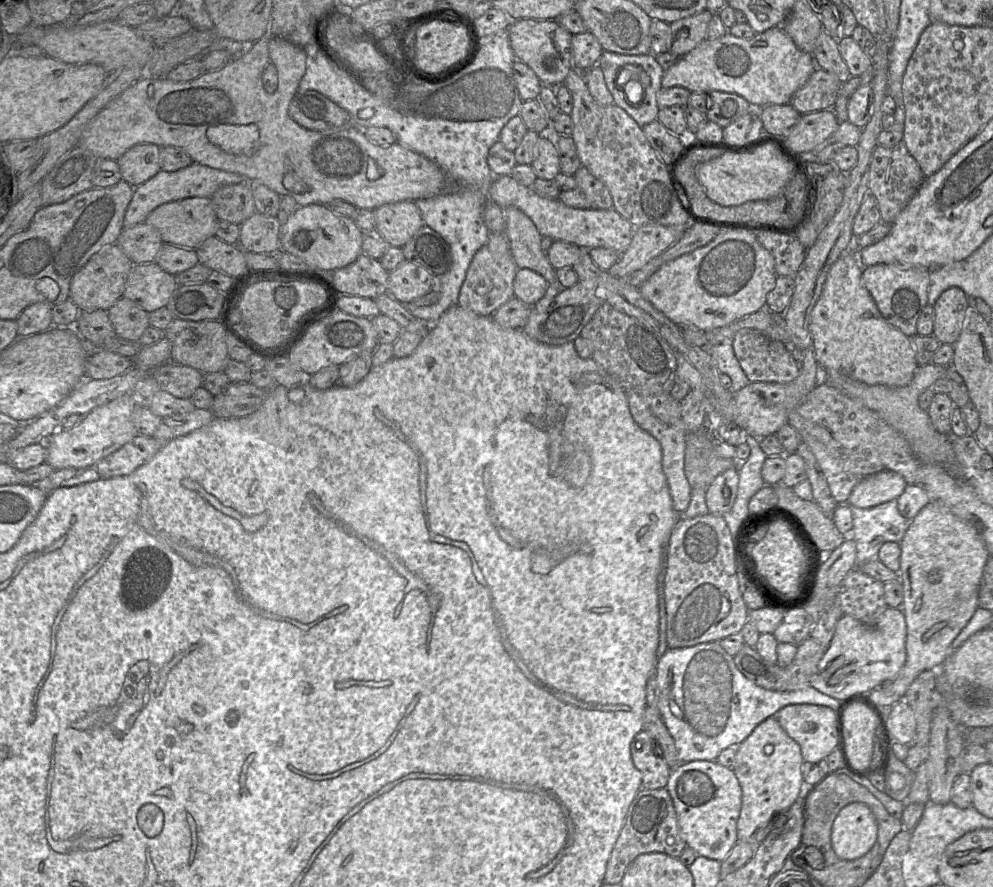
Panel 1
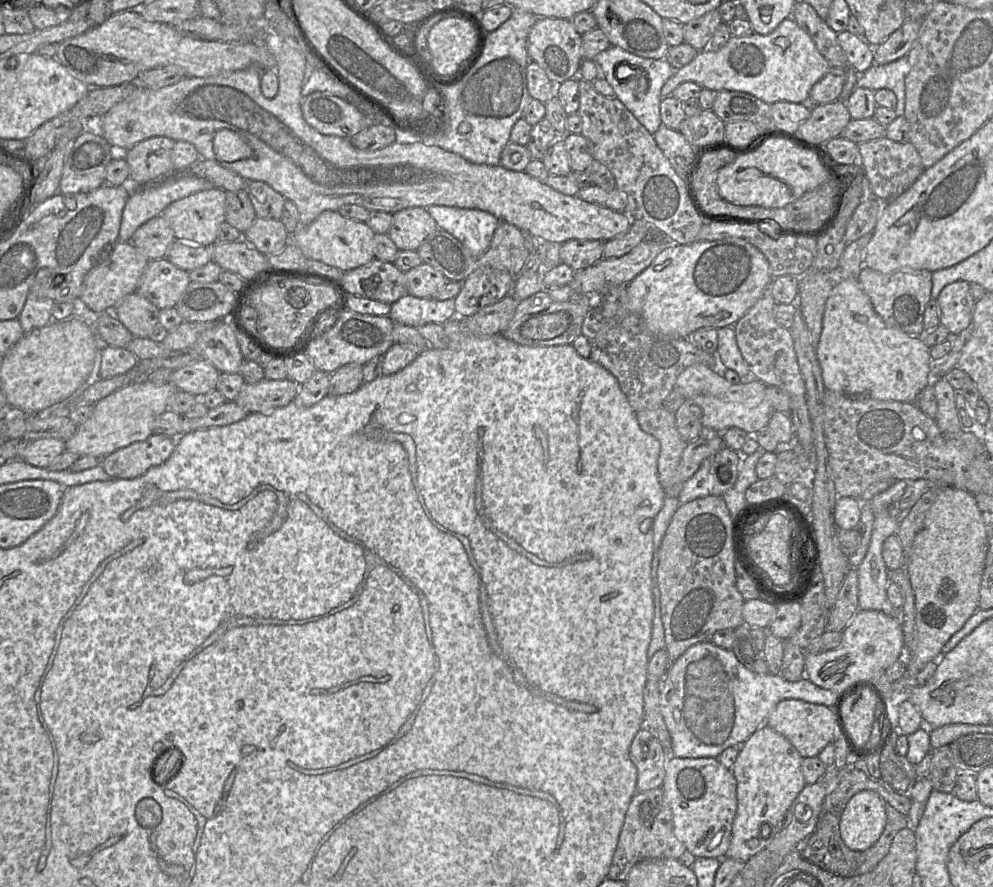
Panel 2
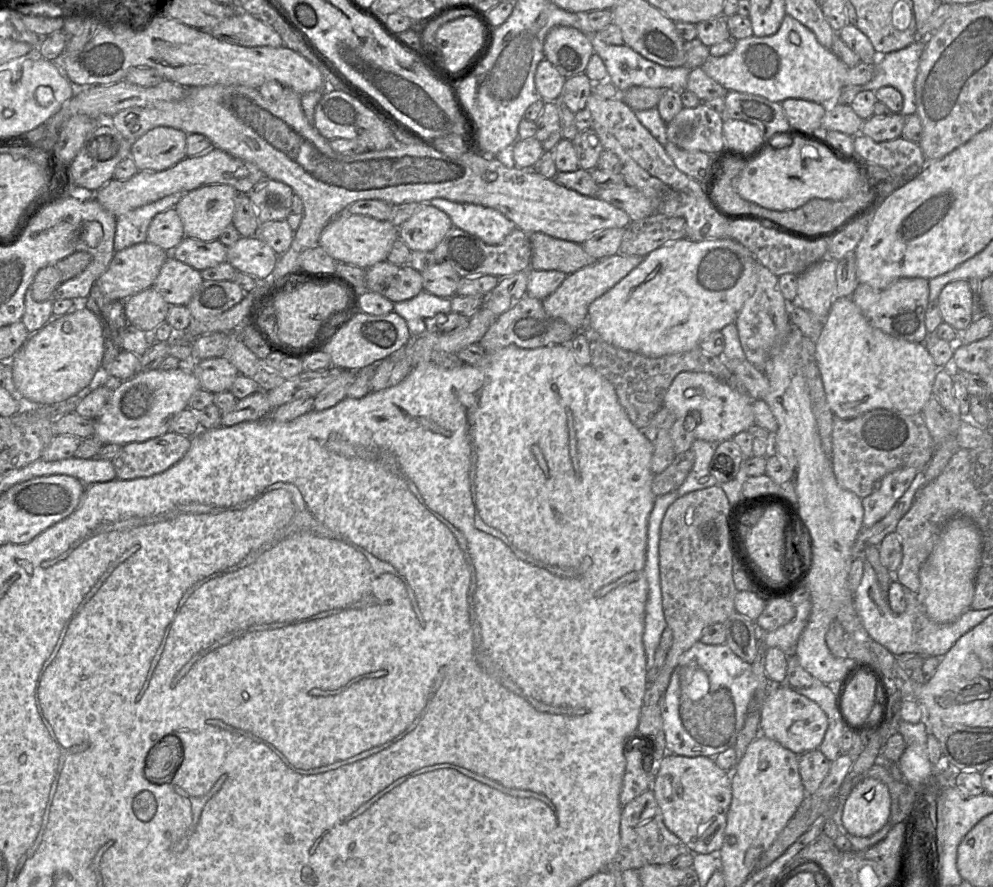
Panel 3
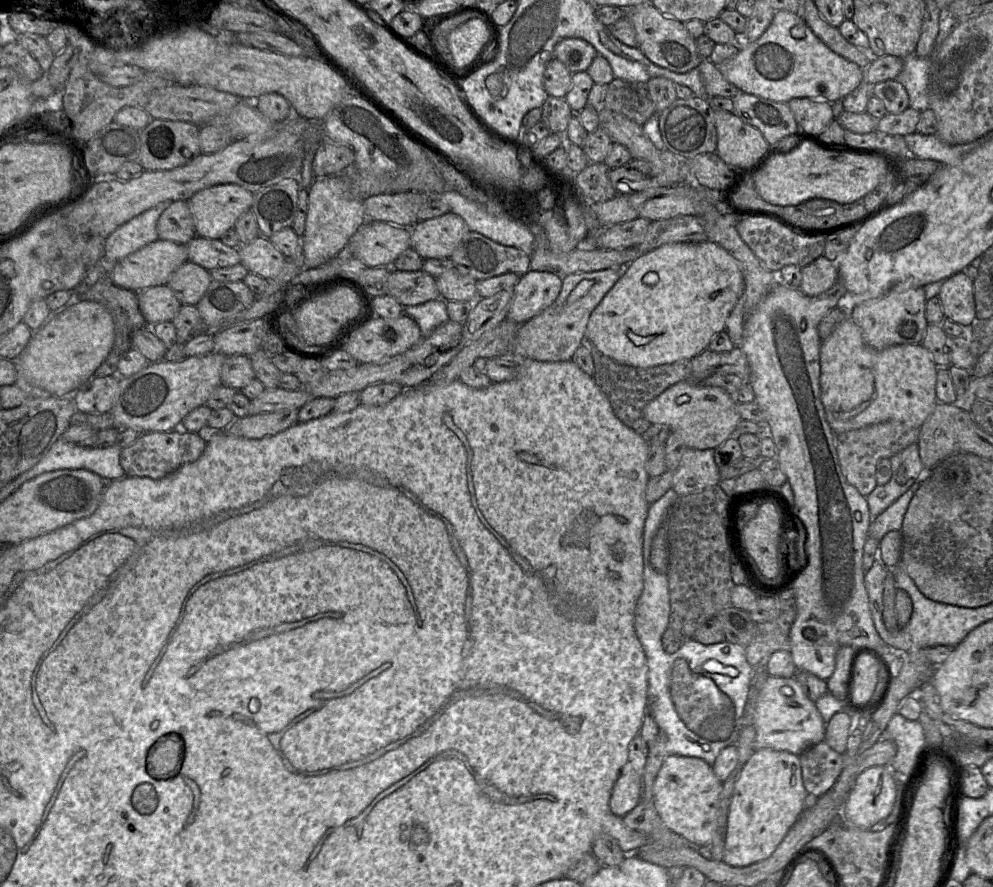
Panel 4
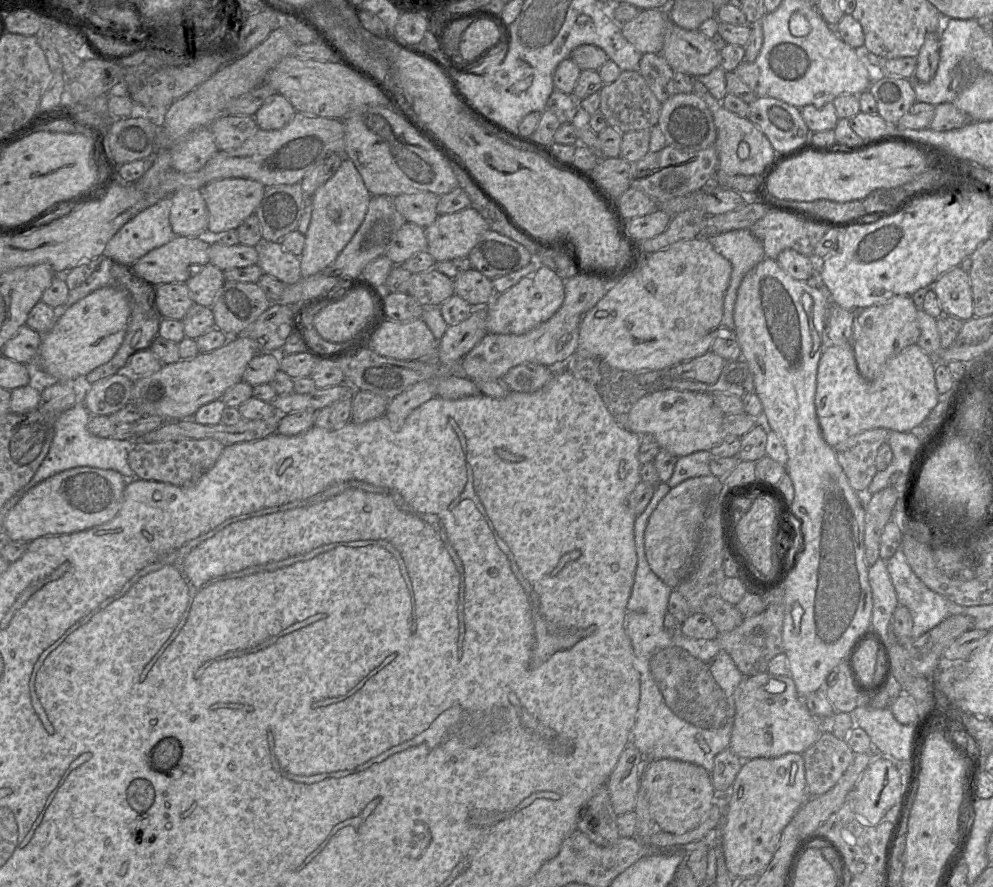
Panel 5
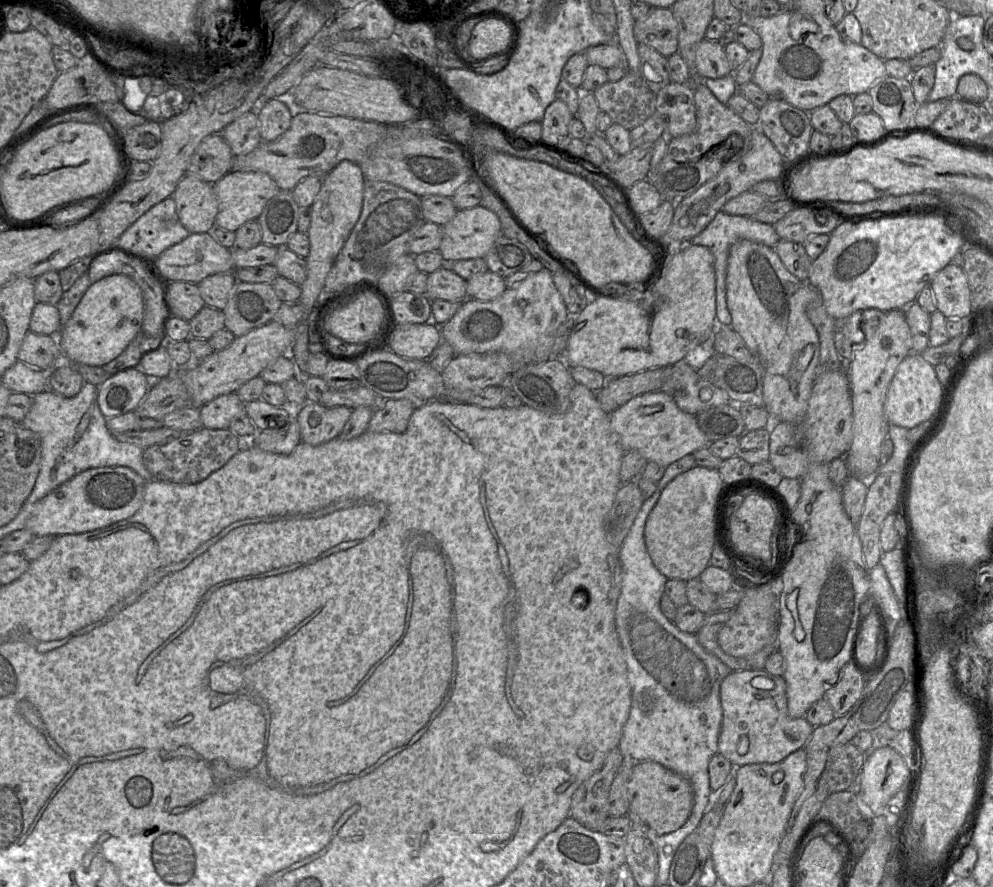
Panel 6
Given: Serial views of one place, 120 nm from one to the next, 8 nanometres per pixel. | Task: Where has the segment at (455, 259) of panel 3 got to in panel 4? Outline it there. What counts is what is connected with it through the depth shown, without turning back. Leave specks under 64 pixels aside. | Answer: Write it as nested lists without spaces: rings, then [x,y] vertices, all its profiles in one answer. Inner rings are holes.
[[[468,231],[450,255],[454,267],[462,274],[482,280],[513,272],[518,275],[530,270],[530,255],[521,249],[505,246]]]

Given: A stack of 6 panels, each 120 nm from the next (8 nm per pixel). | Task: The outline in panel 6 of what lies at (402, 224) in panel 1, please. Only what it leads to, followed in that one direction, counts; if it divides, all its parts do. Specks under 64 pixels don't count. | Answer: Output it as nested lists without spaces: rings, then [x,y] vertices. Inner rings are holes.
[[[482,206],[458,210],[456,215],[441,226],[439,252],[446,263],[458,260],[484,258],[501,236],[500,220],[495,213]]]

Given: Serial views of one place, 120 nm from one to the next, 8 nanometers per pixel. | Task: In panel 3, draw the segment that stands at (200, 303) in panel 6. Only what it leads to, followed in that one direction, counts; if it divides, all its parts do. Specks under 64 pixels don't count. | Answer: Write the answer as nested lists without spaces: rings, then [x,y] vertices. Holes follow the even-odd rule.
[[[152,287],[129,297],[123,303],[128,323],[148,334],[166,321],[170,308],[170,304]]]

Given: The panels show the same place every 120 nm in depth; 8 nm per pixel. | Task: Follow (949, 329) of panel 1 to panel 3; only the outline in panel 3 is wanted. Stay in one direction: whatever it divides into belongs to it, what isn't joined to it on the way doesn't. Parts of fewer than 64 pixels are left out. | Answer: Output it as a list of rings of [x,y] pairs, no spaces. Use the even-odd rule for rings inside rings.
[[[969,280],[948,283],[938,299],[943,322],[964,332],[973,322],[973,297]]]

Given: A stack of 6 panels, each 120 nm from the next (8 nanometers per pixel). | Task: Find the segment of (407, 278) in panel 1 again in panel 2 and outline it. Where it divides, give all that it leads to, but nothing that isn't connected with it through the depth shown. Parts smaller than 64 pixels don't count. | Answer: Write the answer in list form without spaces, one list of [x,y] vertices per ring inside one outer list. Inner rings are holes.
[[[426,263],[404,272],[404,276],[407,294],[418,298],[433,298],[448,282],[442,272]]]

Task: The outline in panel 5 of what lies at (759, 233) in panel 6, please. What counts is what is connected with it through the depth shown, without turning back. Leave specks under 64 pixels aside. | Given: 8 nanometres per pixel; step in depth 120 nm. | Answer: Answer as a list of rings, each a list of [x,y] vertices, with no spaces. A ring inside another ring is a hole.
[[[749,229],[733,230],[707,239],[732,266],[729,287],[724,296],[721,325],[734,331],[738,289],[747,273],[766,259],[764,247]]]

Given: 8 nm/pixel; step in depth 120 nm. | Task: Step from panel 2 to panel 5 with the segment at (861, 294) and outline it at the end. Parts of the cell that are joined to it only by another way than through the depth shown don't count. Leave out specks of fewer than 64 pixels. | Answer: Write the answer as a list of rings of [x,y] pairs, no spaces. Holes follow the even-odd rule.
[[[917,344],[908,346],[907,348],[903,349],[898,354],[891,357],[877,377],[873,381],[866,381],[860,375],[857,364],[855,361],[855,356],[852,347],[841,347],[841,346],[834,346],[834,345],[827,345],[826,349],[822,353],[818,364],[818,371],[817,371],[817,378],[816,378],[816,393],[815,393],[815,410],[816,416],[819,423],[819,427],[821,430],[821,434],[825,442],[831,446],[832,448],[836,447],[838,444],[844,442],[848,438],[860,434],[864,431],[869,431],[873,429],[886,429],[889,431],[898,431],[898,432],[910,432],[913,428],[919,426],[930,414],[933,408],[937,405],[940,400],[940,394],[938,393],[936,387],[936,380],[935,380],[935,368],[937,365],[937,361],[927,355],[921,347]]]

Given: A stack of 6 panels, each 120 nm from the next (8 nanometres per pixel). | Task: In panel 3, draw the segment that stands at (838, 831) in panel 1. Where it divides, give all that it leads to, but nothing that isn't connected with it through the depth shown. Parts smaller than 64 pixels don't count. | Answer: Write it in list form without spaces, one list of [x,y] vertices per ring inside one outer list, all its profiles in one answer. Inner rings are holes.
[[[865,778],[848,795],[842,823],[851,835],[868,837],[888,822],[890,810],[891,797],[887,785],[875,778]]]

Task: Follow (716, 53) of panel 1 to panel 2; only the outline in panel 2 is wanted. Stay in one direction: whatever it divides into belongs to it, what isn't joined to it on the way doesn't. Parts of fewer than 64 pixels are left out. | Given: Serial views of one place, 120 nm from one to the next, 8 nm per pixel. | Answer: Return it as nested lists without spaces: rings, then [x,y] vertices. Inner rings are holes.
[[[792,17],[784,19],[772,33],[732,36],[717,51],[701,50],[695,58],[676,70],[661,89],[663,98],[683,82],[691,81],[712,91],[741,91],[773,104],[779,101],[808,103],[811,88],[831,66],[816,48],[815,43]]]

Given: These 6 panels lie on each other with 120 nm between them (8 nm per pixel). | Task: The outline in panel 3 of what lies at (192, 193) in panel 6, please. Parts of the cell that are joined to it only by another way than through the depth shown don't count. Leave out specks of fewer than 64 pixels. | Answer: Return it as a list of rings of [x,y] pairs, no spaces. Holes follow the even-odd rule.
[[[175,208],[158,213],[147,231],[147,242],[159,246],[170,254],[184,237],[186,236],[183,224]]]

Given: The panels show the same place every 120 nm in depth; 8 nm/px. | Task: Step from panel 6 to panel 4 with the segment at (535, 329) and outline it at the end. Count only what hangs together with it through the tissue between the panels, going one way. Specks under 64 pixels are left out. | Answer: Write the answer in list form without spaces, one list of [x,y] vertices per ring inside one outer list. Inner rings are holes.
[[[528,270],[513,287],[506,319],[523,324],[551,306],[562,289],[561,276]]]

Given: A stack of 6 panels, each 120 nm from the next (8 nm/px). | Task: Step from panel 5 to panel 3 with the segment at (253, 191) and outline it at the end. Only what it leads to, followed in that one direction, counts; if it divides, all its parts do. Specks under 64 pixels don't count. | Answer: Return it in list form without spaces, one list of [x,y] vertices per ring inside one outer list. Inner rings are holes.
[[[226,184],[205,185],[185,193],[173,207],[182,221],[185,236],[202,241],[219,239],[222,232],[232,224],[238,194],[234,187]]]

